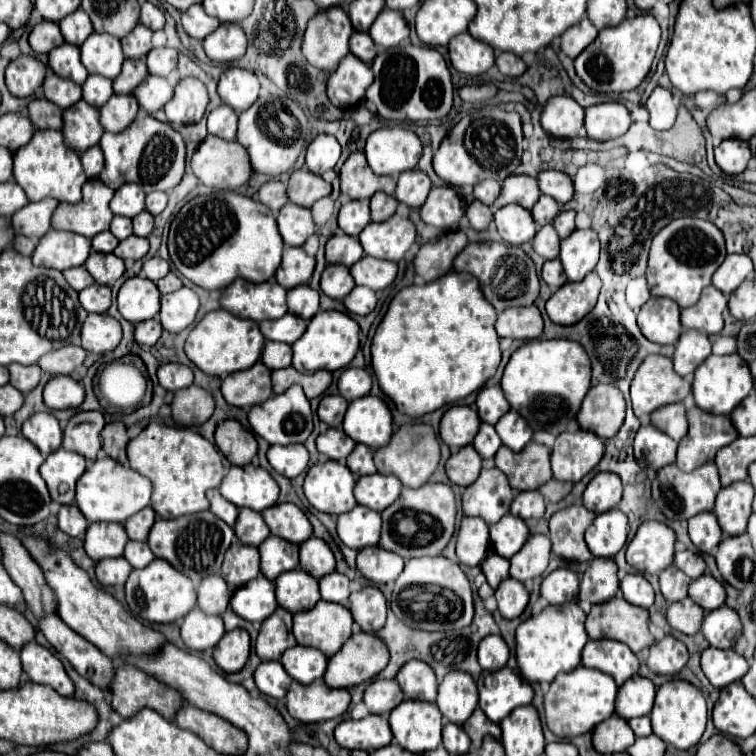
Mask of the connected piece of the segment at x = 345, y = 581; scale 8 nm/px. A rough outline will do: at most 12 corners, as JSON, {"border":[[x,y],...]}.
{"border":[[337,571],[319,579],[321,599],[345,605],[349,577]]}

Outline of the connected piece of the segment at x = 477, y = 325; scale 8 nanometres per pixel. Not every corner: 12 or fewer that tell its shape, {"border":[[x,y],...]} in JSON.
{"border":[[449,271],[401,289],[371,345],[381,391],[421,417],[501,363],[497,311]]}

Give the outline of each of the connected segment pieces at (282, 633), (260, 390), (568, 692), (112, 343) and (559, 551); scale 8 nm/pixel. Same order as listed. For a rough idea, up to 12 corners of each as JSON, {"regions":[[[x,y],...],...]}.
{"regions":[[[278,606],[263,621],[255,651],[261,661],[277,661],[297,645]],[[263,363],[223,379],[221,393],[235,407],[273,395]],[[587,667],[545,695],[547,727],[571,739],[613,715],[617,685]],[[89,313],[81,347],[109,353],[121,341],[121,325],[107,313]],[[581,503],[549,519],[553,553],[589,561],[583,533],[595,513]]]}

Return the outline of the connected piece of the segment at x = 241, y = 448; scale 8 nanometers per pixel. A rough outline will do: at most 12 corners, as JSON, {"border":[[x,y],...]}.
{"border":[[235,419],[217,425],[215,443],[231,465],[257,455],[255,435]]}

